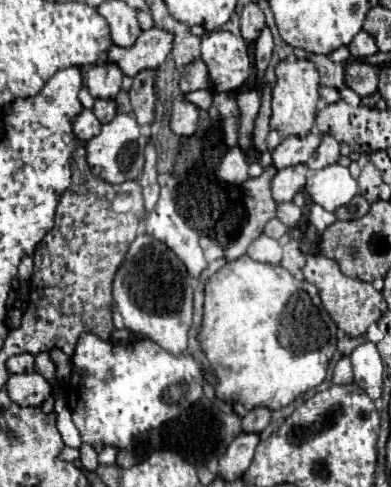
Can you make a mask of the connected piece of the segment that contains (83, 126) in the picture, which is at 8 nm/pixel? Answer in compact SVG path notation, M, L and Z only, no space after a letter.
M82 110L80 116L74 120L74 134L80 140L90 140L96 134L100 134L100 122L98 118L92 114L92 110Z

